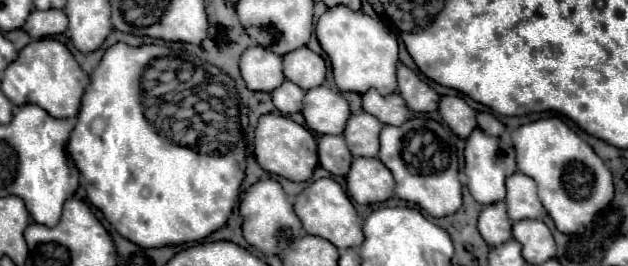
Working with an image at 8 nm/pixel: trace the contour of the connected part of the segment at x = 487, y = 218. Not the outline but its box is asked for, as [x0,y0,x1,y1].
[478,202,512,246]

